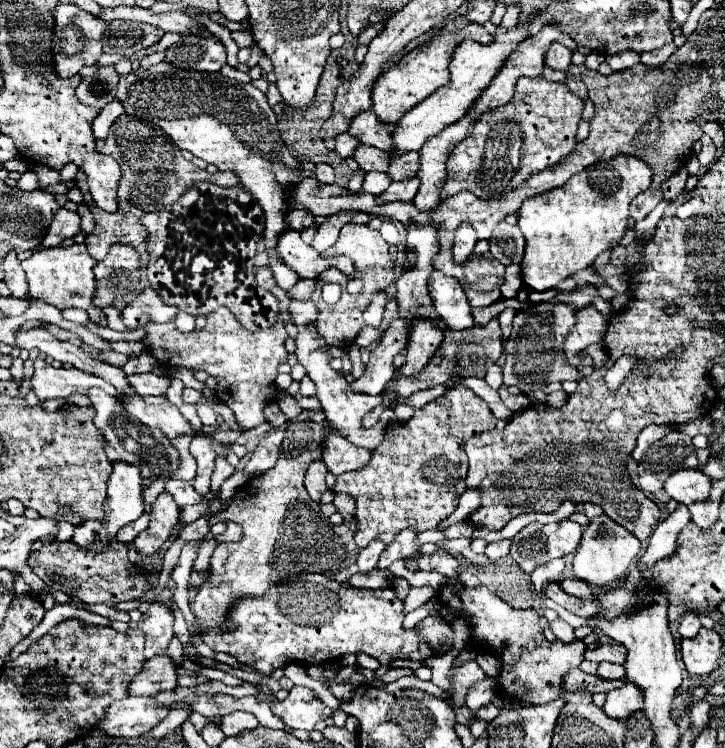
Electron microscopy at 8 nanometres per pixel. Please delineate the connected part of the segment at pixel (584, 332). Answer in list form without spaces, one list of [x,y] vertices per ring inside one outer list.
[[[584,306],[576,310],[576,324],[566,336],[564,354],[572,358],[578,352],[582,352],[586,346],[602,342],[604,332],[606,332],[606,318],[594,306]]]

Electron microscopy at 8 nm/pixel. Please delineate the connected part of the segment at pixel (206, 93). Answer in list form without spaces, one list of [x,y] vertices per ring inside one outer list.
[[[158,62],[150,68],[138,68],[120,76],[116,98],[122,102],[126,114],[148,120],[160,126],[178,148],[192,152],[218,170],[234,172],[242,186],[248,188],[260,202],[266,214],[264,242],[268,250],[268,266],[276,284],[290,292],[302,278],[286,266],[278,256],[276,244],[282,232],[288,230],[288,196],[294,184],[304,178],[298,174],[302,168],[298,158],[286,148],[276,126],[276,114],[272,112],[264,92],[252,84],[222,78],[220,74],[202,74],[196,70],[174,68],[168,62]]]

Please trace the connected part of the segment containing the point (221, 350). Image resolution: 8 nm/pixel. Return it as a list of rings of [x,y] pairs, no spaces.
[[[210,316],[202,330],[194,332],[180,332],[172,322],[162,324],[146,324],[144,326],[146,336],[142,338],[146,350],[160,362],[160,366],[168,364],[172,368],[190,368],[190,370],[204,370],[210,376],[216,378],[216,396],[222,404],[226,404],[236,422],[242,428],[254,428],[266,422],[264,408],[268,402],[276,398],[276,376],[278,366],[286,362],[286,348],[284,340],[288,338],[288,332],[280,322],[272,328],[266,328],[266,334],[250,334],[242,328],[242,324],[234,316]]]

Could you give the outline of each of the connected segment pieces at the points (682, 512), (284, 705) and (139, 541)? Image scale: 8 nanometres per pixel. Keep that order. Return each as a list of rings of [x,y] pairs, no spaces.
[[[678,504],[676,512],[672,512],[664,522],[660,522],[654,530],[654,534],[650,536],[648,548],[642,554],[642,558],[638,560],[638,568],[650,568],[652,564],[656,564],[658,560],[666,558],[672,554],[672,550],[676,550],[676,538],[680,534],[680,530],[691,522],[691,514],[688,506]]]
[[[294,686],[284,700],[270,702],[270,708],[276,716],[280,716],[288,728],[294,730],[314,730],[318,720],[326,720],[332,716],[332,708],[324,706],[318,698],[314,698],[312,690]]]
[[[162,492],[150,512],[148,528],[134,540],[134,546],[140,554],[154,554],[170,536],[170,530],[178,522],[180,508],[168,492]]]

